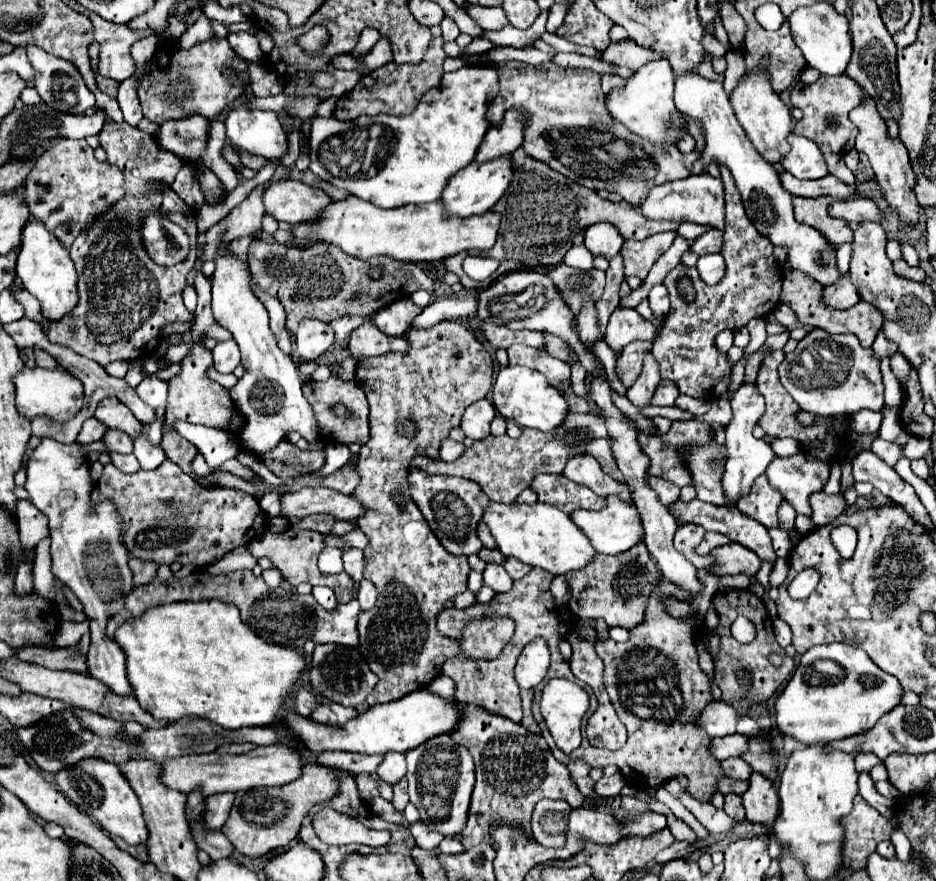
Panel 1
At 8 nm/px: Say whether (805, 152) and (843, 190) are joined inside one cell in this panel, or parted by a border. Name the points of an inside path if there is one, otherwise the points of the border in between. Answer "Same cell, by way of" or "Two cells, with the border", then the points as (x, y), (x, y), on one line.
Two cells, with the border (786, 172), (791, 173), (792, 175), (794, 175), (794, 177), (803, 180), (822, 179), (822, 177), (826, 177), (826, 175), (829, 174)

